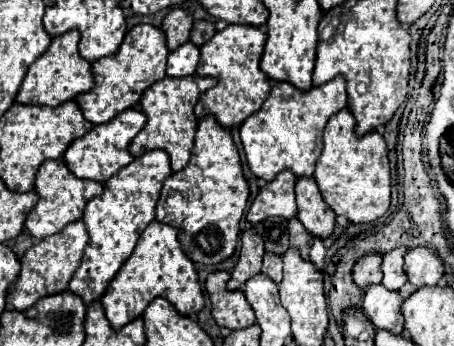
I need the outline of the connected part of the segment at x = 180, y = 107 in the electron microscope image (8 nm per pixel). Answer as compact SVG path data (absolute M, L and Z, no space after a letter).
M186 76L180 80L172 80L172 78L164 78L156 84L152 84L152 88L148 88L140 100L142 112L148 116L146 126L140 130L140 134L130 142L130 152L132 156L142 156L148 150L154 148L162 148L168 152L170 162L172 162L172 170L178 172L182 170L192 154L194 148L194 136L196 136L196 116L194 116L194 106L200 98L200 94L204 94L208 88L216 86L216 80L206 76Z

